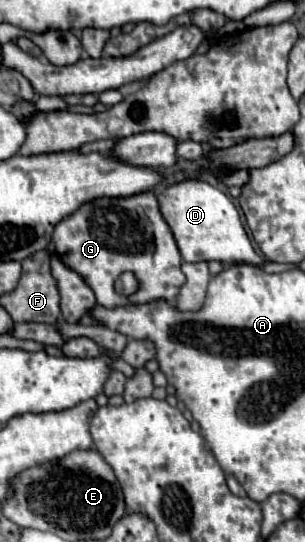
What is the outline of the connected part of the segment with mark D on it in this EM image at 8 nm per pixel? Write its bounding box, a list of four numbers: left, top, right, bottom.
[158,180,264,264]

